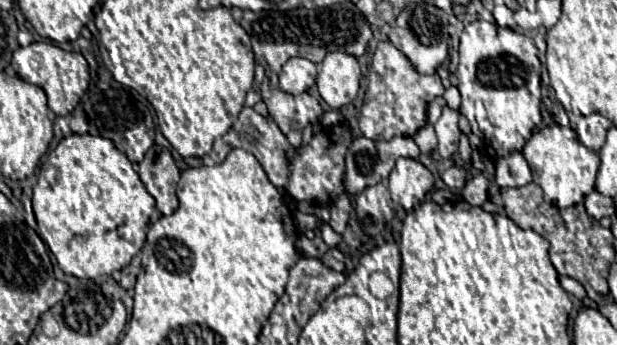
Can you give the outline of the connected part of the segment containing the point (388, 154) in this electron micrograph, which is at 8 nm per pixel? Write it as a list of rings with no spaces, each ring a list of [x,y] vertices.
[[[357,136],[353,138],[353,142],[347,148],[347,156],[345,156],[345,174],[343,174],[343,186],[349,194],[357,194],[367,186],[373,186],[381,180],[385,180],[389,176],[389,172],[393,170],[397,158],[407,156],[407,158],[419,158],[419,148],[413,142],[413,138],[409,136],[395,136],[391,140],[369,140],[365,136]]]

